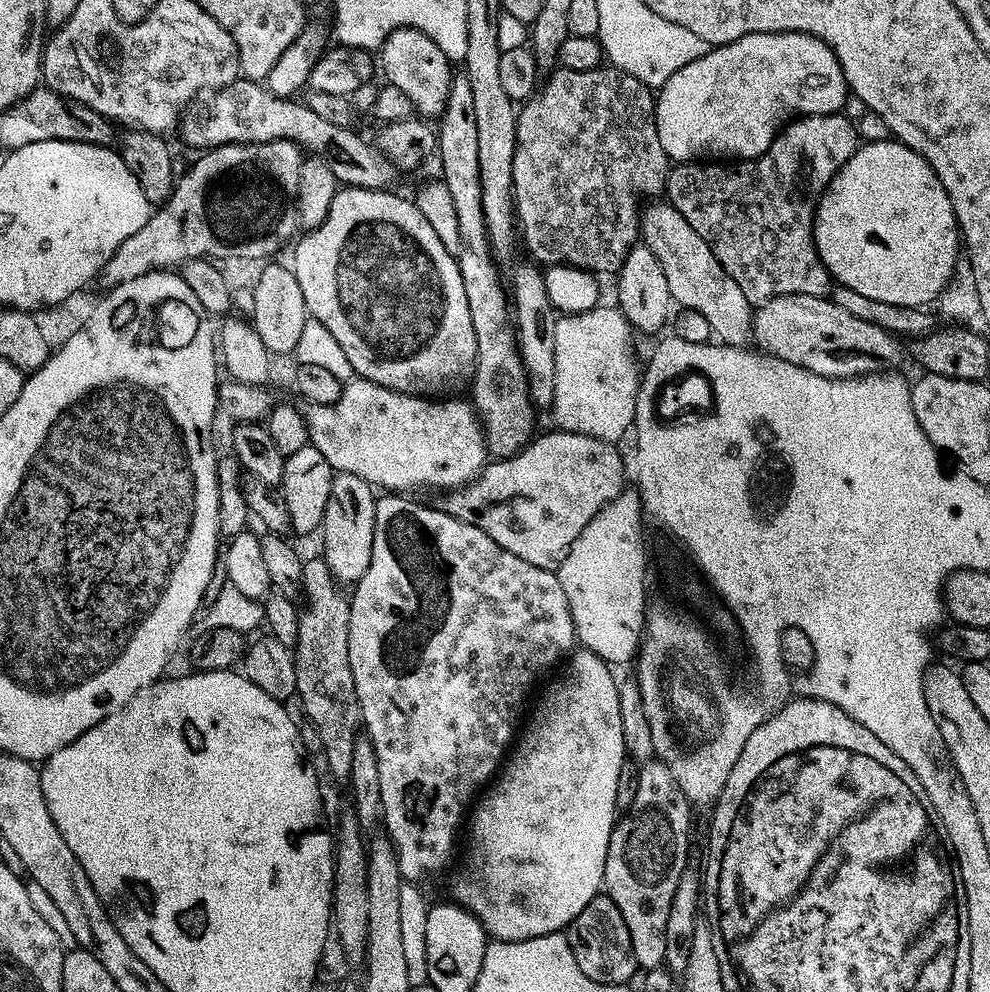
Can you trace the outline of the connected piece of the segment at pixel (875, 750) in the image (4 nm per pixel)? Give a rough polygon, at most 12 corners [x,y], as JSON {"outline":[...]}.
{"outline":[[792,700],[746,738],[732,782],[778,754],[826,742],[916,776],[890,746],[825,700]]}

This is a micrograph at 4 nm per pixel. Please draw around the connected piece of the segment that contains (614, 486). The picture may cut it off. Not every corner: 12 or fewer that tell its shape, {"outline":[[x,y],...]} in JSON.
{"outline":[[555,431],[440,511],[559,569],[626,487],[615,443]]}

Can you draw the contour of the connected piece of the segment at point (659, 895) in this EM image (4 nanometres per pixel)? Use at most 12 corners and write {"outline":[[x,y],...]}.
{"outline":[[664,763],[610,834],[602,888],[637,969],[664,962],[690,801]]}

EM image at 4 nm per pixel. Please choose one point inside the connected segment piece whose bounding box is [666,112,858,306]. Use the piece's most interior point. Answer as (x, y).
(757, 216)

